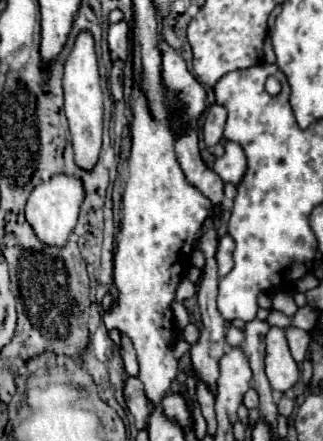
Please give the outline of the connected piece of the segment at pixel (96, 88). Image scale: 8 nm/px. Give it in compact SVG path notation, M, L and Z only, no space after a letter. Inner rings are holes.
M82 30L74 46L64 62L64 78L62 78L62 88L64 88L64 110L66 118L70 122L70 134L74 142L74 156L76 164L82 168L92 168L98 160L98 152L102 146L102 88L100 88L100 74L98 74L98 58L94 50L94 38L88 30Z

